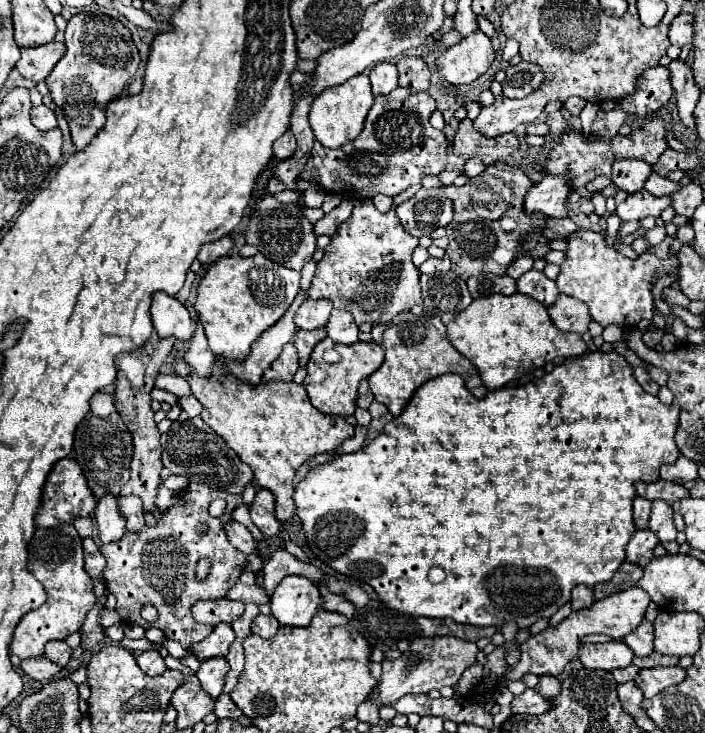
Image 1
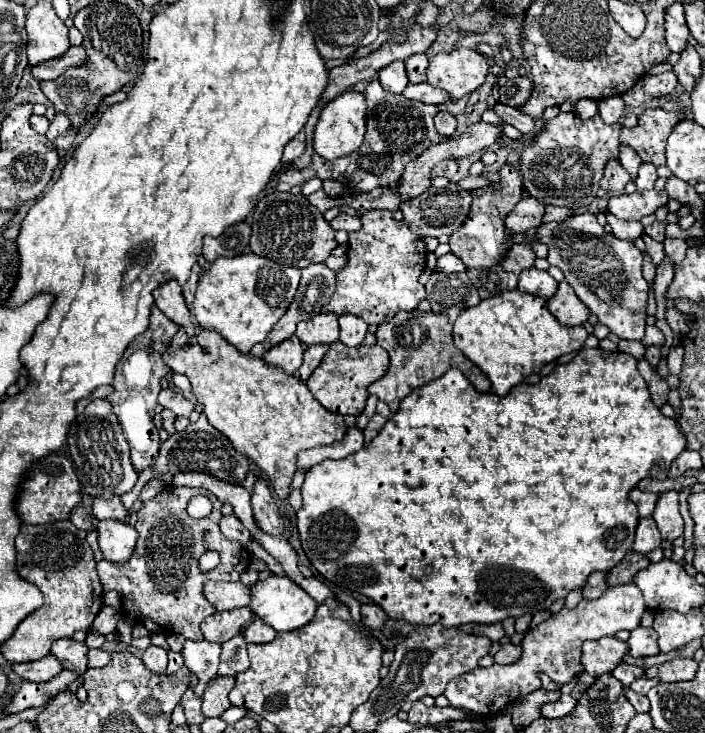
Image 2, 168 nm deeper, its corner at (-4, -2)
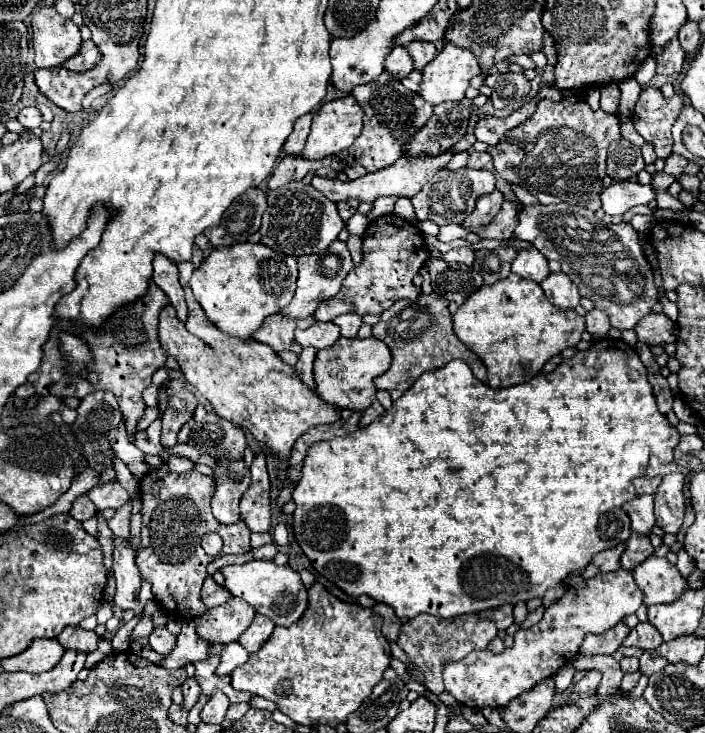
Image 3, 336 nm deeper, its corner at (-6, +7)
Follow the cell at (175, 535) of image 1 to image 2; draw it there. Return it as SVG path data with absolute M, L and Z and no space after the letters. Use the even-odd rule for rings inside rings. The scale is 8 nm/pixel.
M170 484L138 510L136 530L140 538L130 562L98 562L98 576L104 592L116 590L122 596L122 610L128 618L152 618L170 634L180 634L188 640L202 640L200 622L216 612L214 606L210 606L202 596L202 584L208 580L236 582L250 564L250 554L246 548L222 536L218 528L218 520L222 518L220 508L222 502L204 488L178 488ZM194 494L204 494L212 500L214 508L206 518L196 520L186 512L188 500ZM206 550L216 550L220 554L220 564L214 570L202 572L198 568L198 558Z

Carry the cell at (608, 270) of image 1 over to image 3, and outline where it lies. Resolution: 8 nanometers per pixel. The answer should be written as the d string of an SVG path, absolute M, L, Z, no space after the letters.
M524 205L520 213L520 223L514 229L518 239L530 241L546 259L556 259L562 265L562 271L576 283L582 297L594 301L596 309L604 311L610 317L610 325L616 329L634 329L636 323L648 315L656 303L656 287L652 277L652 267L648 265L638 231L630 223L604 223L596 217L594 211L580 205Z

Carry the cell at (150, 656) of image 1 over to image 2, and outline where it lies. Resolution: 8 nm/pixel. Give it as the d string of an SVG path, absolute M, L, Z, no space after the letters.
M148 646L144 650L144 656L142 656L144 664L148 670L152 672L158 672L158 674L164 674L166 670L166 664L168 664L168 652L160 646Z

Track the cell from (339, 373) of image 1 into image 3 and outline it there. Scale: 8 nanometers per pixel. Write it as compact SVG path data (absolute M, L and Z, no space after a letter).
M340 337L332 347L320 349L314 361L314 381L316 393L320 399L352 411L364 411L376 399L376 387L372 383L374 377L388 371L392 363L390 349L384 341L370 337L370 339L346 339Z

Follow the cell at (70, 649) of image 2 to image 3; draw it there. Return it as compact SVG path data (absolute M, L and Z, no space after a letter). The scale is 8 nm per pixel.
M74 625L74 627L66 627L60 635L58 635L58 643L64 649L72 649L72 651L82 651L82 653L90 653L96 649L100 637L94 631L84 631L82 627Z

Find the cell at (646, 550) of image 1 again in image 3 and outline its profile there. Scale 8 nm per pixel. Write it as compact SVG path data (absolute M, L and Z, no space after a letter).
M650 495L634 497L632 501L628 501L628 503L624 505L624 509L626 509L628 515L630 515L632 531L636 531L636 533L640 533L640 535L650 535L652 527L656 525L652 497L650 497Z

